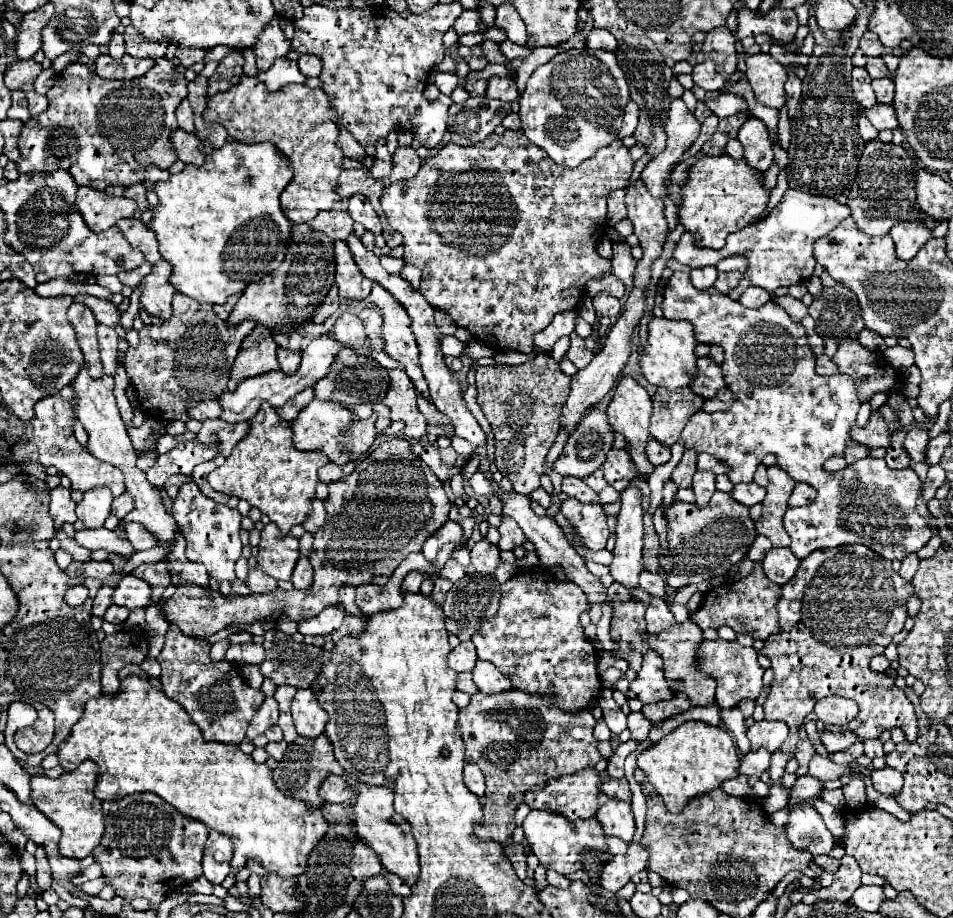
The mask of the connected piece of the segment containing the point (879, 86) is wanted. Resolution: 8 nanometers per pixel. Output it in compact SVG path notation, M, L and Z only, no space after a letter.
M890 78L872 80L872 88L876 92L878 104L892 104L892 100L894 100L894 82Z

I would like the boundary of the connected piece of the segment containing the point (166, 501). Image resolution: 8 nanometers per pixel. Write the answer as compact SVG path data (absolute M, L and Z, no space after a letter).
M198 440L194 442L180 442L176 444L170 452L158 456L154 466L146 470L148 482L161 492L163 504L166 506L168 513L172 514L172 499L166 496L164 484L172 474L192 474L196 464L202 464L206 460L214 460L220 454L218 446L206 446Z

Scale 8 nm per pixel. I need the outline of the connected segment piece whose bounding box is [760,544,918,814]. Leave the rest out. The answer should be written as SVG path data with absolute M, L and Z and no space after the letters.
M860 544L812 552L812 556L800 562L794 580L782 586L782 598L778 602L782 630L764 642L760 654L770 658L774 670L774 686L764 704L766 720L782 720L790 728L790 736L772 754L768 770L772 778L770 794L760 800L766 814L782 810L788 802L788 790L780 786L780 776L784 774L786 762L794 756L798 730L812 714L814 704L826 696L844 696L858 704L858 714L852 722L828 730L852 730L862 740L868 740L878 738L884 730L902 728L906 740L916 742L916 714L904 690L892 686L890 676L876 674L868 668L870 658L882 654L892 642L892 636L904 628L906 600L912 594L912 582L906 582L892 568L892 562Z

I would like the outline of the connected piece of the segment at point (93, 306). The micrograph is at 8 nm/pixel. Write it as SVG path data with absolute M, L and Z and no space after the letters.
M78 294L78 296L74 296L74 302L82 302L84 306L88 306L94 312L94 318L100 324L106 324L106 326L114 328L120 322L120 312L118 312L118 308L110 300L102 300L102 298Z

